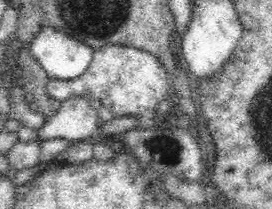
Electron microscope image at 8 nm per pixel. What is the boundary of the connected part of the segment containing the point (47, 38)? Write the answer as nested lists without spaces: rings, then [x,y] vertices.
[[[45,25],[37,33],[31,53],[49,78],[72,80],[89,68],[94,52],[92,47],[68,34]]]

